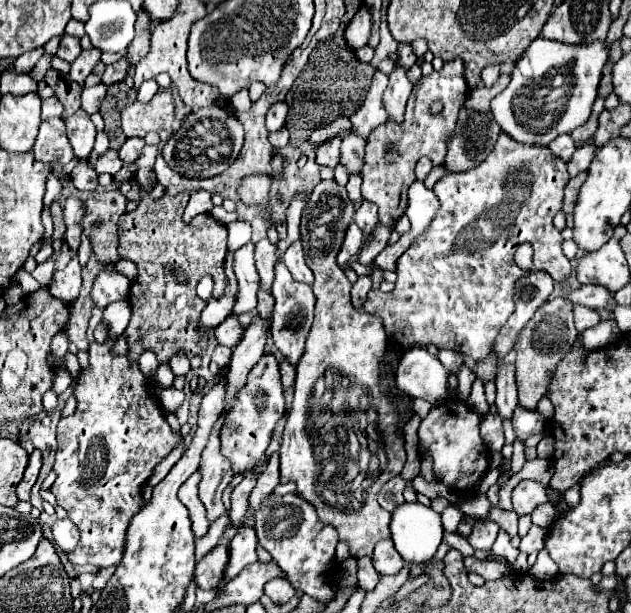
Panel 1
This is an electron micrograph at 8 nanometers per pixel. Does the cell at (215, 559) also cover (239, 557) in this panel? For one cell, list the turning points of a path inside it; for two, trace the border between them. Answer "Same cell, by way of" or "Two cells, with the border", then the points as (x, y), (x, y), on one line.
Two cells, with the border (216, 590), (218, 589), (218, 586), (220, 585), (222, 578), (224, 577), (224, 570), (226, 569), (226, 564), (228, 563), (229, 550), (225, 545)

